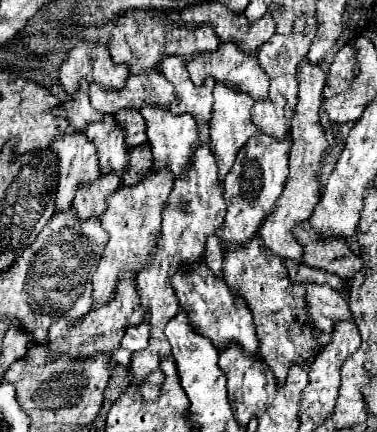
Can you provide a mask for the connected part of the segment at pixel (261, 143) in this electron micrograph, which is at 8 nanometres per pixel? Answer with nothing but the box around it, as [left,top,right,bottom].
[203,134,291,276]

